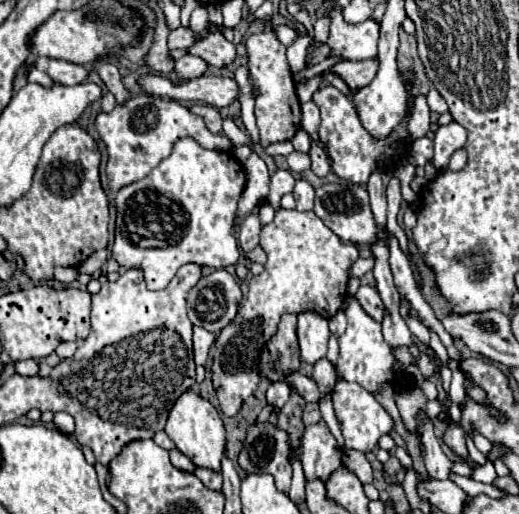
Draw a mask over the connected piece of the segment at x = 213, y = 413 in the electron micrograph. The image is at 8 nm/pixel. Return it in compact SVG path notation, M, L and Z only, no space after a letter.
M185 391L173 405L167 425L165 425L165 433L171 437L171 441L175 443L175 447L187 455L195 467L207 467L211 471L219 471L221 467L221 459L225 455L225 445L227 445L227 433L223 427L223 421L217 413L217 409L203 397L199 397L195 391Z

